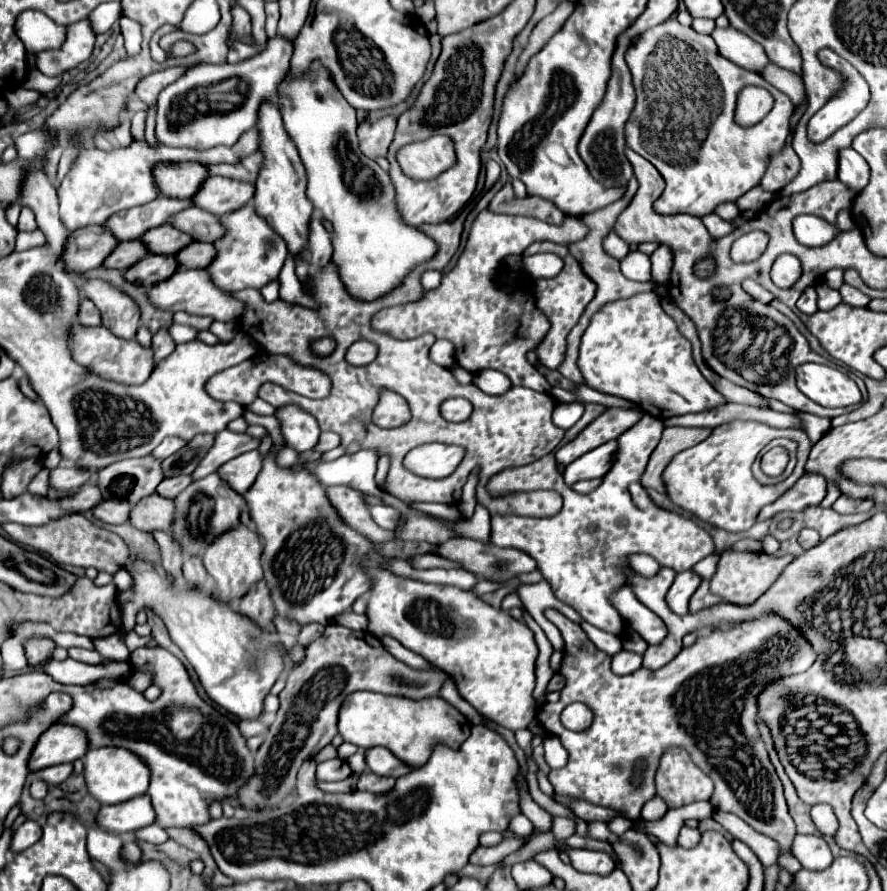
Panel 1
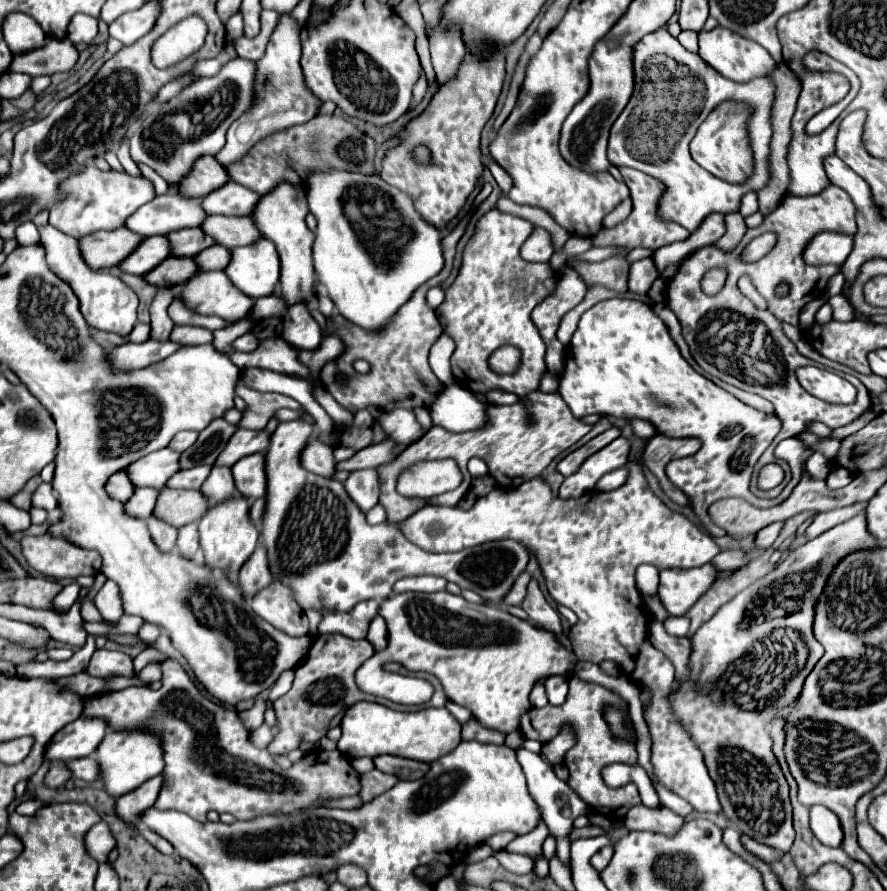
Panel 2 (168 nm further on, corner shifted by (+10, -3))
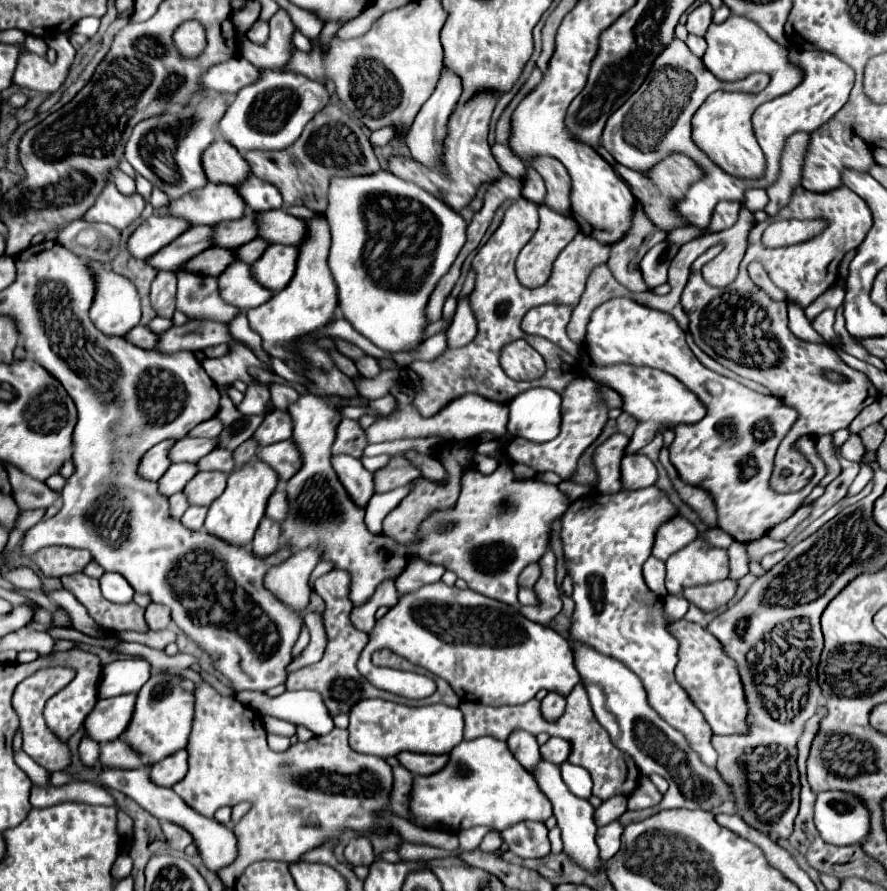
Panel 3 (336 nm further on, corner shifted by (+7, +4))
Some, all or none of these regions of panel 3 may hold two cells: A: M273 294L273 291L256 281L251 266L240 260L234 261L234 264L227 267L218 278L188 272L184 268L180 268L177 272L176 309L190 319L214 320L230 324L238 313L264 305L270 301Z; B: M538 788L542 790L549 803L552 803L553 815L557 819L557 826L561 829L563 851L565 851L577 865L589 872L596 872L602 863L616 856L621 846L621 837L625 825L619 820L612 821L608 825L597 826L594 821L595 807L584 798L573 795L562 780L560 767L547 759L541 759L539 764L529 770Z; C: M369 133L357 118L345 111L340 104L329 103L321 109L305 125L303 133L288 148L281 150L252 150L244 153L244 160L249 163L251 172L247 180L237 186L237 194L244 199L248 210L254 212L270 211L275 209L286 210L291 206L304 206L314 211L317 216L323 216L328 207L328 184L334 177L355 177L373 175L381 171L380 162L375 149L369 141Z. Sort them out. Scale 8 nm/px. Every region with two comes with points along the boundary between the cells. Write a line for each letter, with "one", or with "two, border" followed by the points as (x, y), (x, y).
A: two, border (218, 278), (217, 283), (220, 295), (229, 304), (241, 310)
B: two, border (599, 826), (596, 829), (595, 843), (598, 847), (599, 859), (602, 862)
C: two, border (251, 175), (266, 180), (279, 190), (282, 198), (281, 208)

